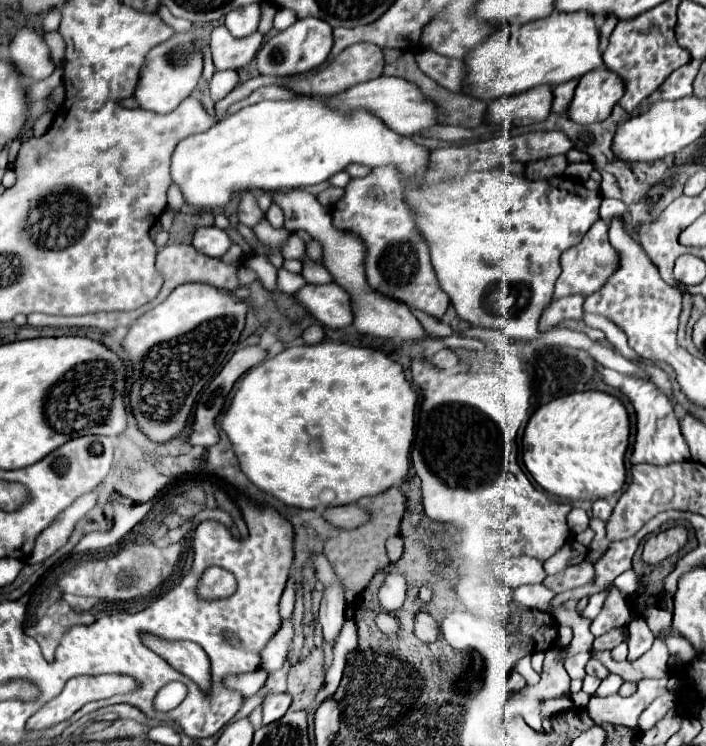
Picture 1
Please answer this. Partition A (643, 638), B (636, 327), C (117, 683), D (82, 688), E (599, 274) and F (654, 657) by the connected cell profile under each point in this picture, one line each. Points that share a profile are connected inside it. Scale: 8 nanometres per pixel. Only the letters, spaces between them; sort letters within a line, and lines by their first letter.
A
B
C D
E
F

